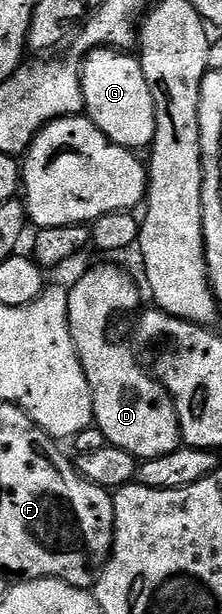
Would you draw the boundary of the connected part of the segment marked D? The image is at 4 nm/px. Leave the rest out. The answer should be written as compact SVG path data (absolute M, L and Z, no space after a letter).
M97 265L94 269L87 270L74 285L70 284L68 290L69 330L91 391L95 427L103 431L108 444L127 451L132 457L137 458L138 462L159 459L163 455L171 455L171 451L182 448L181 424L177 418L177 408L173 406L173 398L160 381L150 376L138 354L128 344L112 345L109 342L109 324L112 323L113 317L131 312L141 301L136 283L123 270L116 269L113 265Z

